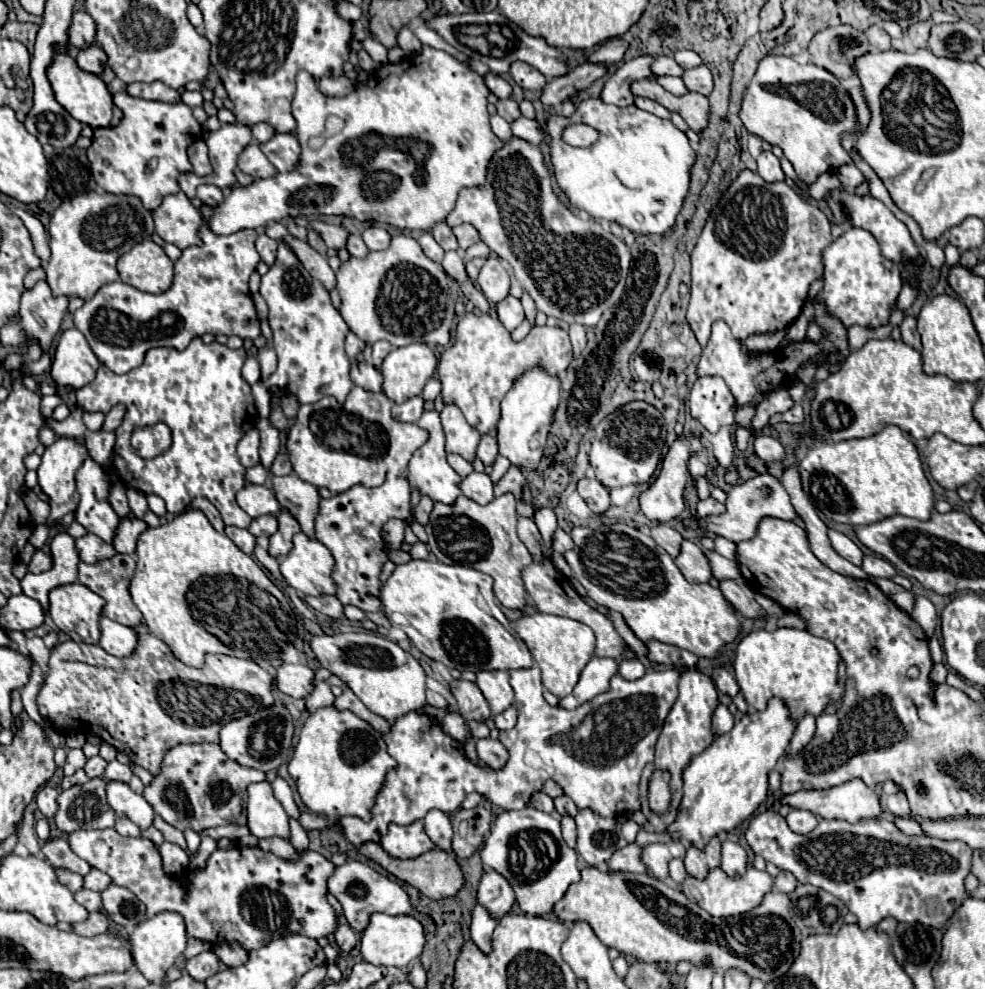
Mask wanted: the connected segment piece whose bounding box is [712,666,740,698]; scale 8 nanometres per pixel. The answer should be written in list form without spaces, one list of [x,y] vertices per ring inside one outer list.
[[[718,666],[718,668],[714,670],[712,680],[714,680],[716,688],[718,688],[722,694],[728,694],[730,698],[734,698],[734,696],[738,694],[738,690],[740,690],[738,684],[736,684],[736,678],[734,678],[726,668],[722,668],[722,666]]]

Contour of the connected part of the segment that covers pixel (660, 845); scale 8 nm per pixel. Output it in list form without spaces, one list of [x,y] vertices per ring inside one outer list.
[[[656,842],[642,850],[642,862],[654,878],[664,880],[668,878],[668,862],[672,858],[684,858],[685,855],[686,848],[680,842]]]

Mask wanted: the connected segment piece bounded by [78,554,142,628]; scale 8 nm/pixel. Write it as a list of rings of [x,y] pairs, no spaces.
[[[116,554],[112,558],[98,560],[96,564],[86,564],[86,562],[80,562],[78,564],[78,580],[84,586],[88,586],[92,592],[96,592],[98,596],[102,596],[106,600],[104,614],[110,620],[116,620],[116,622],[126,624],[126,626],[132,626],[132,628],[136,628],[140,624],[140,620],[142,620],[142,614],[136,608],[136,604],[132,602],[132,596],[128,592],[128,584],[132,580],[134,568],[136,568],[136,562],[134,562],[134,558],[130,554]]]

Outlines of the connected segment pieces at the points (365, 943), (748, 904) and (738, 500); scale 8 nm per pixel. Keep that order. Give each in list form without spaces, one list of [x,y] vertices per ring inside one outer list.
[[[372,914],[370,924],[362,936],[362,958],[370,964],[396,966],[404,968],[408,962],[418,958],[424,950],[424,926],[414,916],[390,916],[390,914]]]
[[[714,868],[704,880],[696,880],[688,876],[682,884],[682,892],[690,902],[698,904],[712,916],[738,916],[754,910],[762,902],[764,894],[772,890],[772,886],[774,886],[774,878],[768,872],[760,872],[756,868],[748,868],[742,876],[736,876],[736,878],[728,876],[720,868]]]
[[[758,474],[738,486],[734,486],[728,492],[728,500],[726,500],[726,512],[722,516],[692,516],[692,518],[684,518],[684,526],[686,528],[698,528],[706,534],[714,534],[714,536],[722,536],[734,544],[742,542],[742,540],[750,540],[756,536],[756,528],[760,518],[764,516],[772,516],[772,518],[780,518],[780,520],[796,520],[796,512],[790,504],[790,498],[784,490],[784,486],[772,476],[772,474]]]

